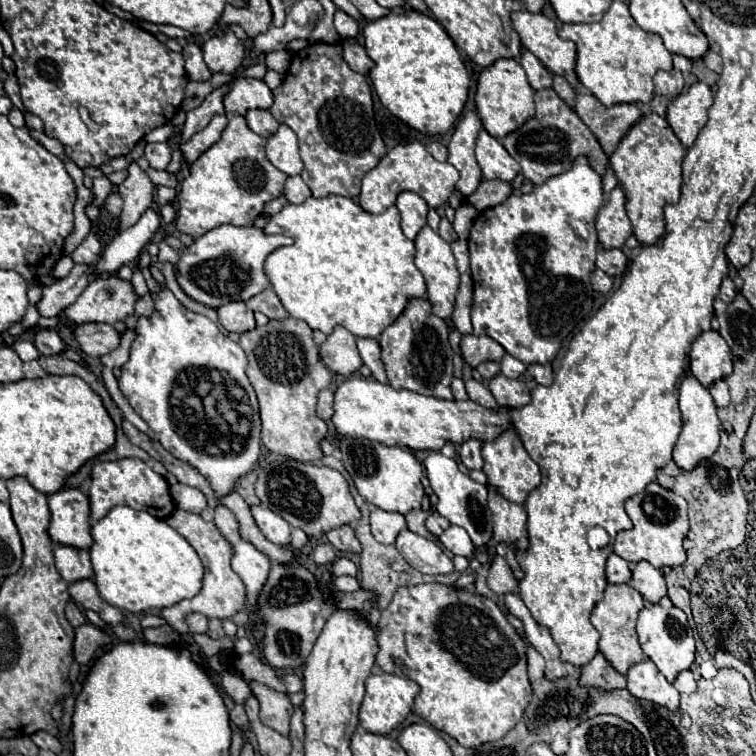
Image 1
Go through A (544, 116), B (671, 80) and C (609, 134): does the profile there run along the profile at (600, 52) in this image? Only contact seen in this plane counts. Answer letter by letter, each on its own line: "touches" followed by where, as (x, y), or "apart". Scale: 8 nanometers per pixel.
A: apart
B: touches (655, 74)
C: touches (602, 102)

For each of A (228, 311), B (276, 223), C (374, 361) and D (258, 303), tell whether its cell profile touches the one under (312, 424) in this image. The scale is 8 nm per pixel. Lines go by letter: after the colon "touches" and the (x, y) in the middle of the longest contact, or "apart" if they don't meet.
A: touches (248, 330)
B: touches (302, 320)
C: apart
D: touches (279, 319)

